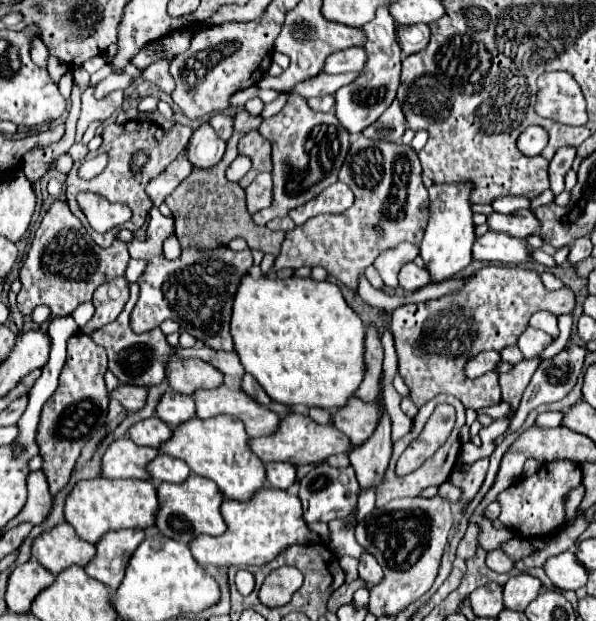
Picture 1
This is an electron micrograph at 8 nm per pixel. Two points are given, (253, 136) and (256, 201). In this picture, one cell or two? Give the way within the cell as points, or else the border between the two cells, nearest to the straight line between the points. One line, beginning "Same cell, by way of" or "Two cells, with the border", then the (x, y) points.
Two cells, with the border (245, 188), (248, 187), (248, 185), (250, 185), (250, 183), (252, 183), (252, 181), (254, 181), (254, 179), (260, 173), (270, 173)

